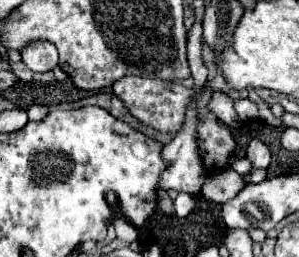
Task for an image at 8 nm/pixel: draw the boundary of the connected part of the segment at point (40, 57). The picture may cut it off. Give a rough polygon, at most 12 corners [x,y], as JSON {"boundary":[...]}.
{"boundary":[[31,42],[23,64],[33,72],[51,72],[59,64],[51,42]]}

